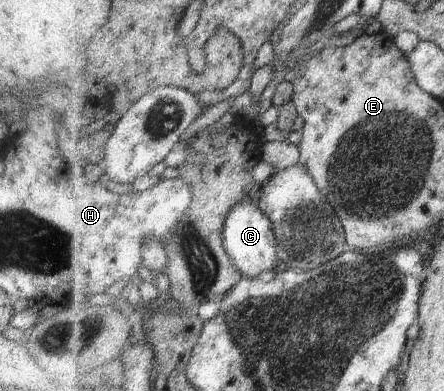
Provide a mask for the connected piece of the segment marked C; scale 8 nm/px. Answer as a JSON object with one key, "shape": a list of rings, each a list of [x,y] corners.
{"shape":[[[249,199],[237,203],[225,221],[224,247],[235,261],[235,267],[245,277],[257,278],[265,271],[273,271],[279,265],[277,241],[269,217],[260,206]]]}

